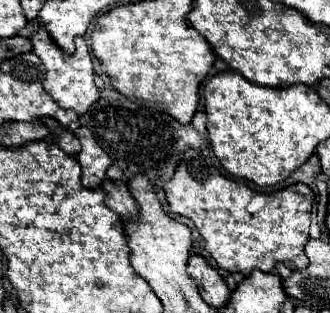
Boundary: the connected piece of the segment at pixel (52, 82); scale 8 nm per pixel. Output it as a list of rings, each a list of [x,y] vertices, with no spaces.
[[[28,23],[34,31],[32,31],[32,45],[34,45],[34,53],[42,59],[44,67],[46,67],[46,81],[44,87],[46,91],[54,97],[54,101],[62,107],[62,109],[72,109],[78,115],[84,115],[98,99],[100,99],[100,91],[94,85],[94,71],[92,71],[92,57],[88,53],[86,41],[84,39],[76,39],[76,53],[74,55],[64,55],[64,51],[60,51],[46,35],[46,31],[36,23]]]

